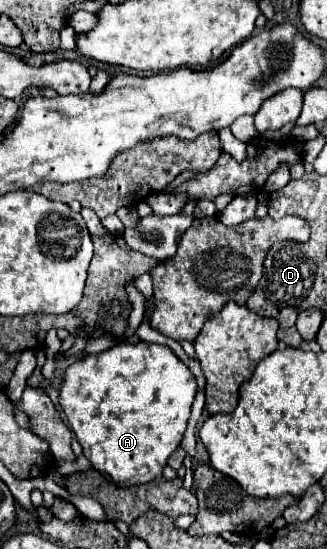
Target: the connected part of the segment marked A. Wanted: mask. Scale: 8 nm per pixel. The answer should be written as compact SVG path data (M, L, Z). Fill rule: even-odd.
M114 344L100 354L88 354L66 370L60 388L60 406L84 448L84 456L92 466L112 478L118 486L130 488L162 476L168 456L180 446L196 396L196 380L190 368L168 348L160 344ZM148 466L148 474L140 476L140 468Z

